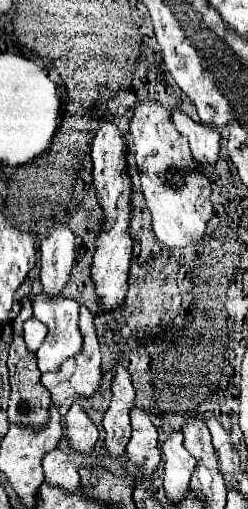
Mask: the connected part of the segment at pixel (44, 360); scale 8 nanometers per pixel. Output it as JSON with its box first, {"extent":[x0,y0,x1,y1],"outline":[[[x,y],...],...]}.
{"extent":[33,294,81,372],"outline":[[[43,294],[33,298],[33,314],[35,318],[47,326],[47,336],[43,344],[37,350],[37,364],[41,372],[51,372],[61,366],[61,362],[81,350],[81,334],[77,330],[77,320],[79,320],[79,304],[71,298],[55,296],[55,298],[45,298]]]}

